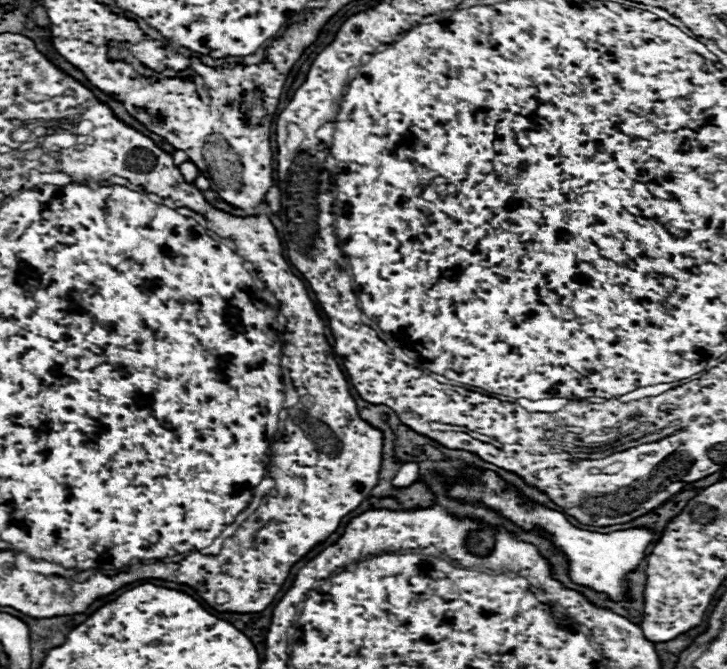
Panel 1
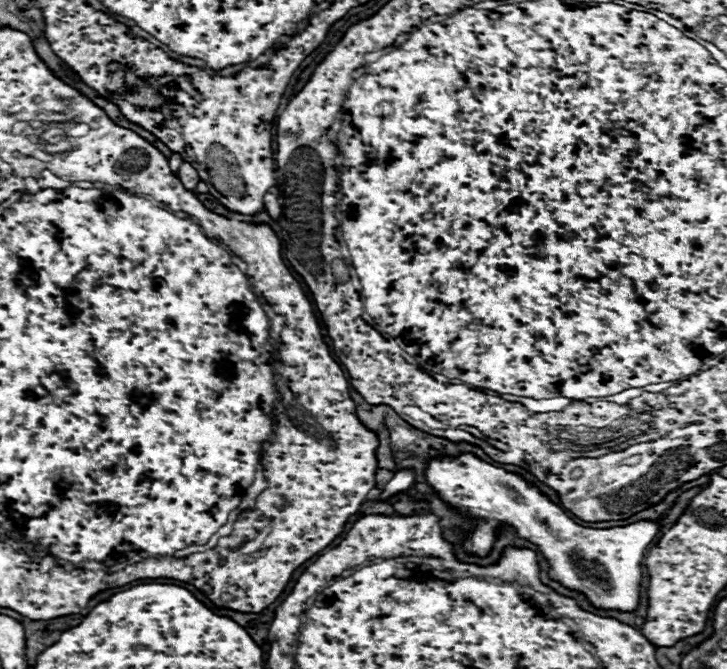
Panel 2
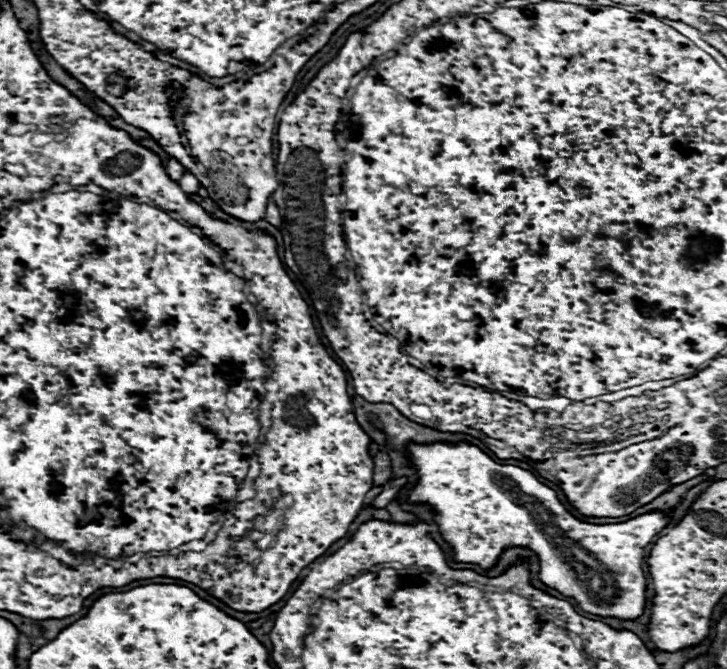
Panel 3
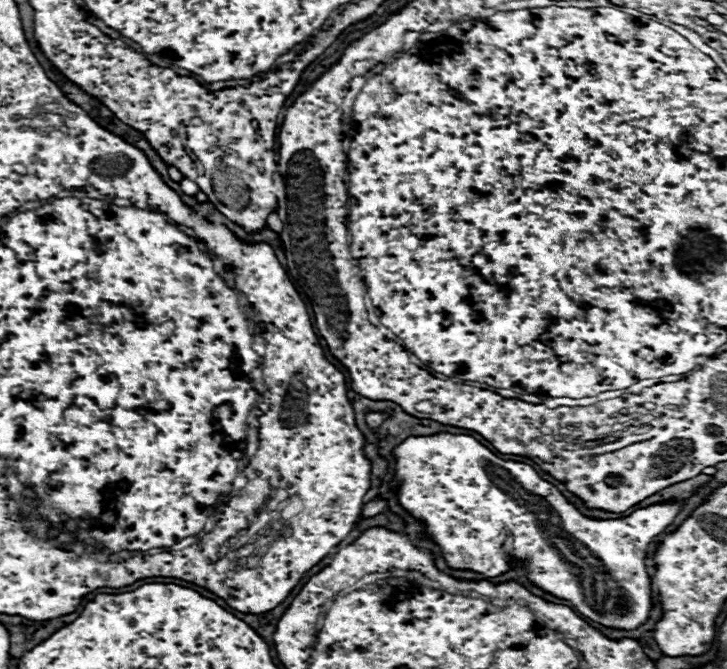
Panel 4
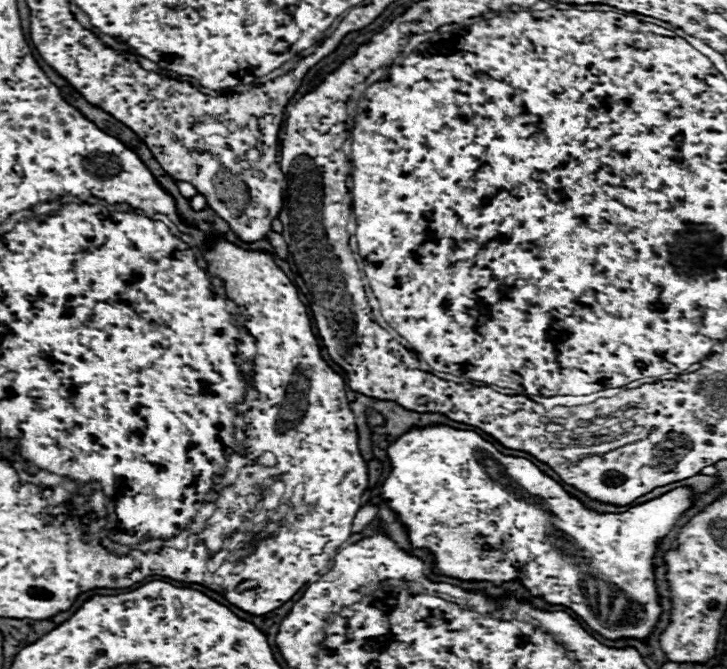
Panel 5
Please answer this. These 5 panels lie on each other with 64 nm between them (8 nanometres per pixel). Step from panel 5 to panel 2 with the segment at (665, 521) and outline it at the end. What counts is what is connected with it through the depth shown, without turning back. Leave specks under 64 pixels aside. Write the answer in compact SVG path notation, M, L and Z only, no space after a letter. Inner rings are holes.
M462 454L458 458L444 456L444 458L430 460L430 464L426 468L426 480L442 496L444 502L448 502L450 506L462 510L466 516L472 516L480 522L478 528L474 532L470 532L466 542L464 542L466 552L472 552L476 556L486 556L490 552L492 544L494 544L496 526L500 522L506 522L512 528L516 528L516 534L520 538L526 538L540 548L540 552L550 562L550 578L558 580L566 588L576 588L576 590L584 592L586 598L596 608L618 608L618 610L630 612L638 606L638 584L640 584L640 576L642 576L642 564L640 562L644 558L646 546L658 534L660 526L656 522L634 522L630 526L608 528L608 530L588 530L588 528L584 528L584 532L582 532L582 528L572 518L568 518L566 512L560 506L556 506L544 494L540 494L536 486L530 486L518 474L510 474L502 468L496 468L488 462L482 462L474 454Z

